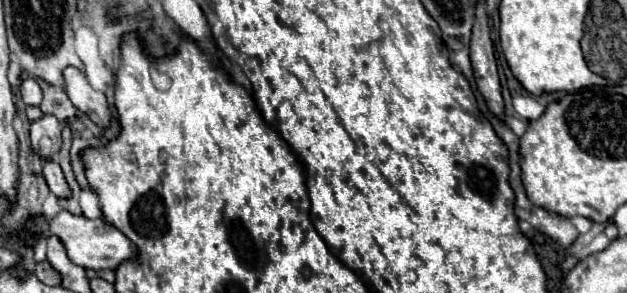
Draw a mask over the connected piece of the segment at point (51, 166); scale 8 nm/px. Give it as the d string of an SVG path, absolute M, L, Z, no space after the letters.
M47 159L45 165L43 165L43 177L51 189L53 195L57 197L69 197L69 187L65 183L65 177L63 177L63 171L59 167L59 163L55 159Z

